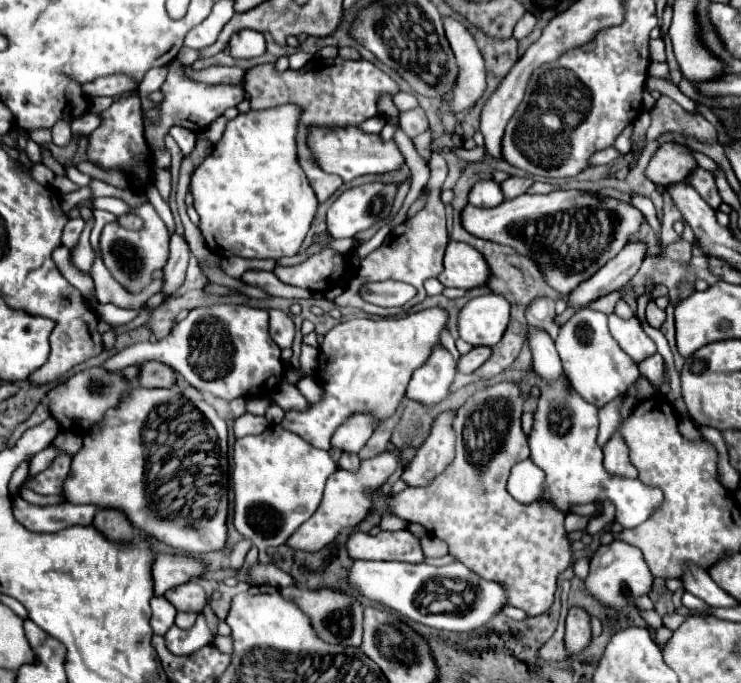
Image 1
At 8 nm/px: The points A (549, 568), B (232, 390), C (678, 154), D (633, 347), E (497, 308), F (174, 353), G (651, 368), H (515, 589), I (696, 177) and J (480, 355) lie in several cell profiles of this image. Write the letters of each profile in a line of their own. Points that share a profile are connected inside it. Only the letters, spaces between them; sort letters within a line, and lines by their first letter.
A H
B F
C
D
E
G
I
J

